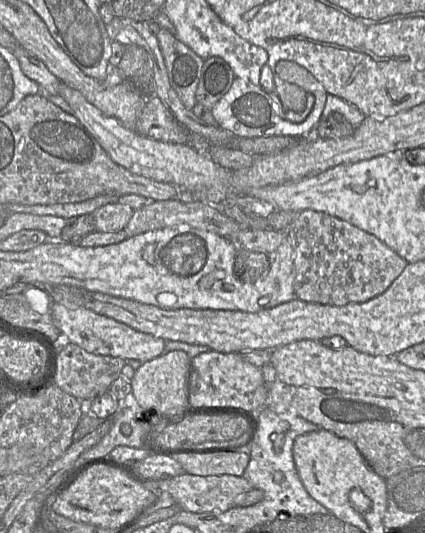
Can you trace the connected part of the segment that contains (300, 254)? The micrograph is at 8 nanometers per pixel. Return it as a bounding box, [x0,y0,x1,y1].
[286,210,409,306]

